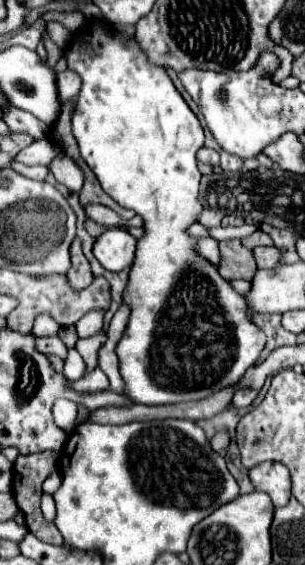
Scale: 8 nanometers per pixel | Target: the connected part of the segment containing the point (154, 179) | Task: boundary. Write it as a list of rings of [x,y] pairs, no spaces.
[[[86,21],[86,25],[82,27],[82,31],[78,35],[74,35],[70,47],[66,47],[64,53],[68,57],[68,67],[74,69],[82,77],[82,89],[80,89],[80,95],[78,95],[78,101],[76,101],[76,111],[74,111],[74,117],[72,117],[72,135],[74,135],[76,143],[78,143],[80,155],[88,163],[88,167],[94,171],[94,175],[100,181],[102,189],[118,205],[122,205],[124,209],[136,211],[136,215],[140,215],[142,221],[144,221],[144,225],[142,225],[144,227],[144,235],[142,235],[142,239],[138,239],[136,259],[134,259],[134,263],[130,267],[128,285],[126,285],[124,295],[122,295],[122,299],[126,299],[126,303],[130,303],[130,323],[126,325],[126,335],[122,335],[122,343],[118,343],[120,371],[122,371],[122,379],[126,383],[124,397],[128,397],[132,403],[140,403],[140,405],[170,405],[170,403],[206,399],[214,391],[220,391],[224,387],[236,385],[242,379],[242,375],[246,373],[246,369],[252,367],[252,365],[256,365],[262,349],[266,347],[266,335],[252,321],[250,311],[246,307],[246,299],[232,289],[230,281],[222,279],[222,275],[218,273],[218,269],[214,267],[214,263],[206,263],[206,259],[202,259],[202,255],[198,255],[198,239],[188,233],[188,227],[202,213],[202,205],[198,201],[198,185],[200,185],[202,173],[196,167],[196,151],[204,145],[204,129],[202,129],[198,117],[192,113],[192,109],[186,105],[186,101],[182,99],[182,95],[172,85],[166,69],[152,65],[146,59],[146,55],[140,51],[140,47],[138,47],[138,43],[134,39],[130,39],[130,41],[116,39],[106,29],[106,25],[98,27],[98,23]]]

